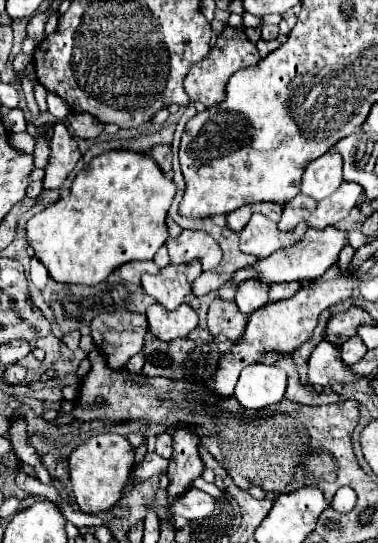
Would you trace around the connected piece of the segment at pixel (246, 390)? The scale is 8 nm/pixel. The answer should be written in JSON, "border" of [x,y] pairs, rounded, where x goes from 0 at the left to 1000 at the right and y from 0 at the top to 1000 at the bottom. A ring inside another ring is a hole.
{"border":[[[664,670],[653,674],[622,711],[627,737],[664,755],[701,751],[743,740],[759,715],[759,685],[722,670]]]}

